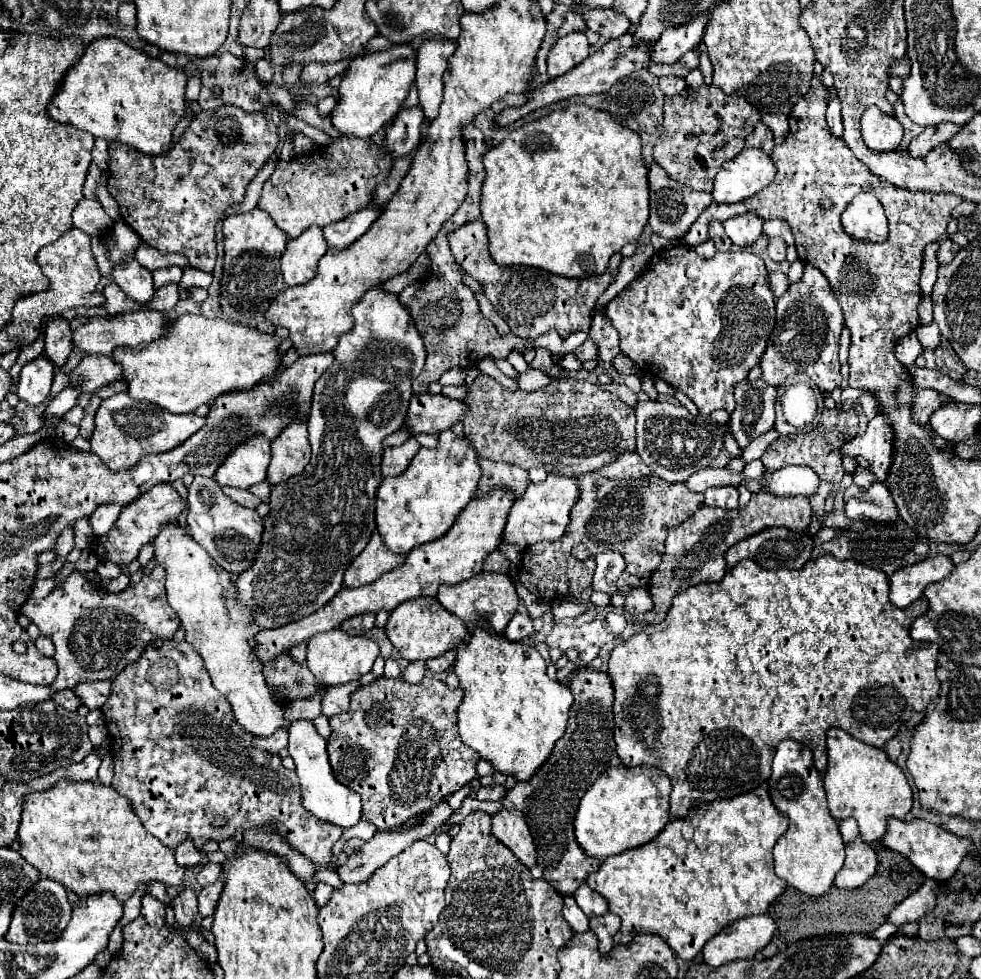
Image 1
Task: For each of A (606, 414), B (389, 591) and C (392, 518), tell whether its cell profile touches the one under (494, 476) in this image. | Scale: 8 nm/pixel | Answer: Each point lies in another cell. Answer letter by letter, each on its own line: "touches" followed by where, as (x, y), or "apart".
A: touches (503, 461)
B: touches (501, 489)
C: touches (480, 475)

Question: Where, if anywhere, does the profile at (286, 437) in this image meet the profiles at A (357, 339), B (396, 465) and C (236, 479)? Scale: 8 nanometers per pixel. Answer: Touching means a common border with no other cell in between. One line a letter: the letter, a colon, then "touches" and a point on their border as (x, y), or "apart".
A: touches (309, 458)
B: apart
C: touches (269, 460)

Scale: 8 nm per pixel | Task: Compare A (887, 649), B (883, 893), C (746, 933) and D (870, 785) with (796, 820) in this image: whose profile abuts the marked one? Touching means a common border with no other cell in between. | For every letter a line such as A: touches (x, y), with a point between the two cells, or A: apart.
A: touches (802, 744)
B: touches (807, 894)
C: apart
D: touches (826, 800)

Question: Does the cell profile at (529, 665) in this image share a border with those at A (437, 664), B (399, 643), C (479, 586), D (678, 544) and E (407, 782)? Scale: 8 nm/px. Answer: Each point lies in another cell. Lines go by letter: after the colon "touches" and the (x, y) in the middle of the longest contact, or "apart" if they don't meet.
A: touches (455, 658)
B: touches (464, 639)
C: touches (490, 625)
D: apart
E: touches (457, 726)

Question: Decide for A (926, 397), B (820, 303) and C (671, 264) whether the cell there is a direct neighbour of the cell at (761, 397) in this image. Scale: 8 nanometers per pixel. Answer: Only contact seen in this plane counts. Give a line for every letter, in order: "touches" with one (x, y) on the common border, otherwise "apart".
A: apart
B: touches (767, 383)
C: touches (733, 394)

